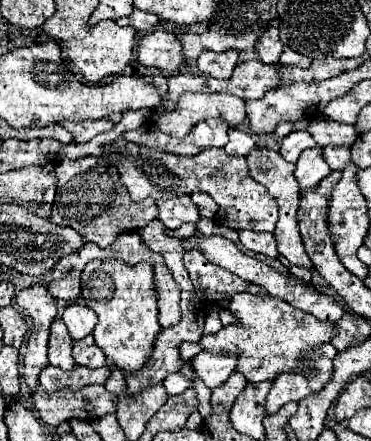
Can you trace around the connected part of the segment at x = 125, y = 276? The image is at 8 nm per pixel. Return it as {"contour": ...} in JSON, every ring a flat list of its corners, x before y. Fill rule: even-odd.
{"contour":[[93,260,81,272,81,296,85,304,99,316,99,322,93,330,93,338,95,344,105,352,105,356,111,358,115,366,125,372,135,372,143,368,143,364,151,356,155,336,161,328,157,322,157,292,153,284,153,266,149,264,129,266,123,260]]}

